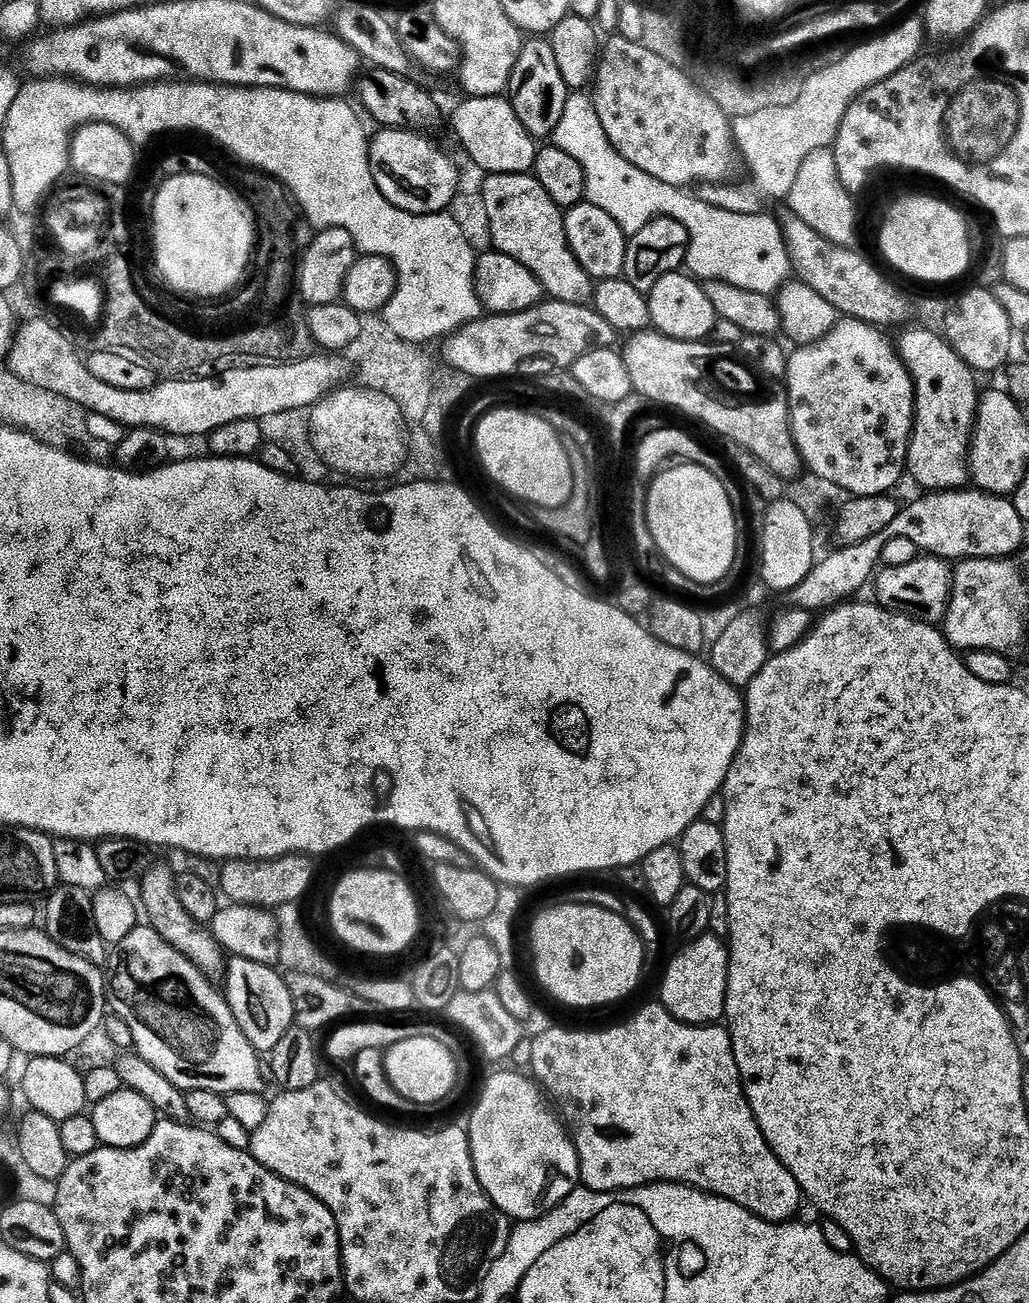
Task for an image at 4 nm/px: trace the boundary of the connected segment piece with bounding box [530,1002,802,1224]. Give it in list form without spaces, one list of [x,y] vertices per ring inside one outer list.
[[[653,1002],[653,1004],[646,1005],[633,1020],[628,1020],[625,1024],[618,1025],[617,1028],[608,1028],[605,1032],[571,1032],[568,1028],[546,1029],[532,1044],[532,1069],[530,1072],[536,1083],[554,1101],[555,1107],[562,1113],[567,1127],[570,1129],[576,1152],[580,1156],[580,1184],[583,1187],[595,1192],[623,1192],[625,1188],[642,1188],[645,1184],[661,1182],[688,1184],[692,1188],[699,1188],[702,1192],[712,1192],[730,1202],[738,1202],[738,1206],[750,1210],[758,1218],[768,1220],[771,1224],[783,1224],[791,1221],[795,1217],[792,1215],[799,1210],[800,1200],[802,1201],[800,1187],[794,1174],[790,1174],[790,1170],[786,1170],[784,1163],[776,1157],[774,1150],[766,1142],[766,1138],[750,1110],[750,1102],[744,1093],[744,1083],[740,1080],[738,1062],[734,1058],[732,1036],[727,1027],[683,1024],[682,1021],[672,1017],[664,1009],[663,1004]]]

